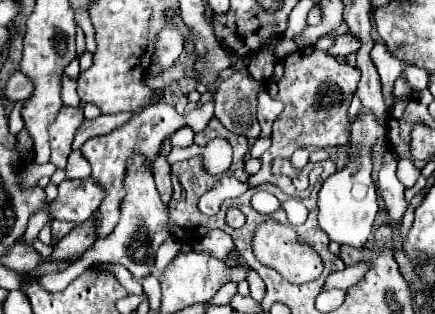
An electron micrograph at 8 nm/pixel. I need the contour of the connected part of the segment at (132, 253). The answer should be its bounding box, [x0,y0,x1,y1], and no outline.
[39,153,169,291]

